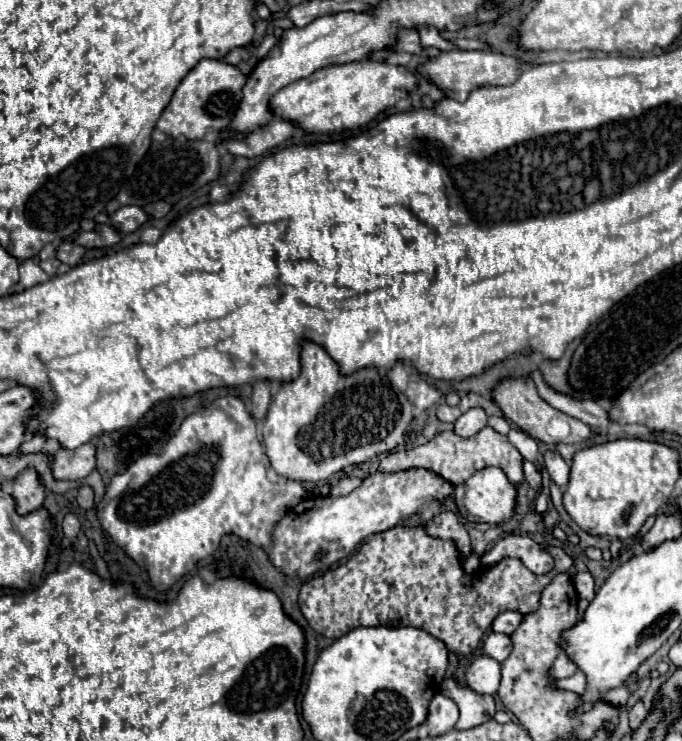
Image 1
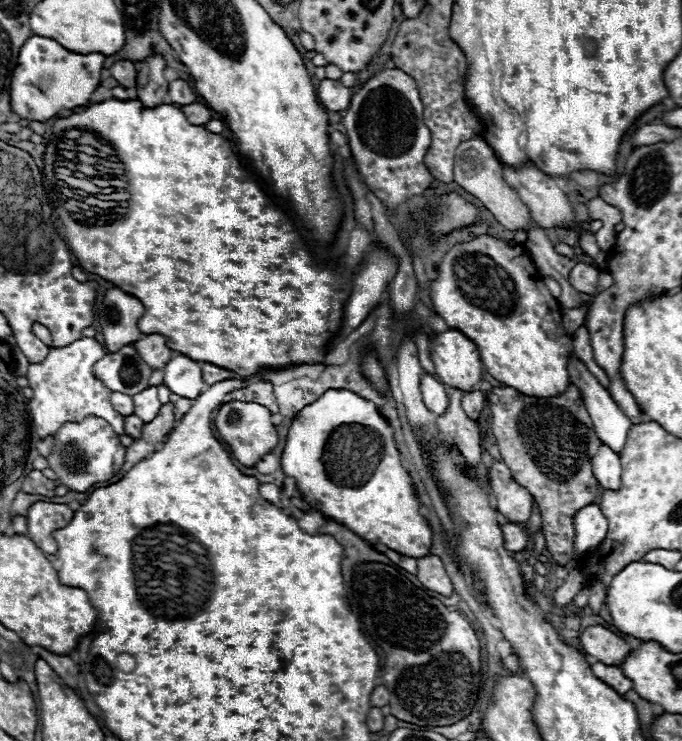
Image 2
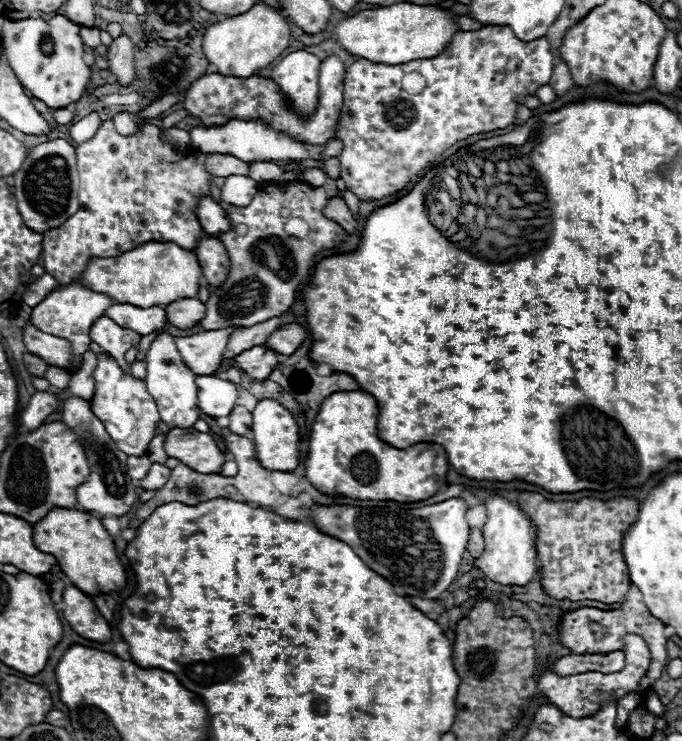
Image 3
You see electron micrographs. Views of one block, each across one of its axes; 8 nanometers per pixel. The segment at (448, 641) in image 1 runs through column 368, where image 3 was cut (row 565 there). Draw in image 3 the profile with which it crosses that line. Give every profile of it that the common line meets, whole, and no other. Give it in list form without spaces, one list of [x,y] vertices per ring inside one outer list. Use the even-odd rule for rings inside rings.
[[[518,492],[518,504],[538,526],[538,572],[544,592],[552,598],[598,600],[604,604],[624,602],[630,588],[628,568],[622,554],[626,528],[638,516],[638,500],[632,496],[612,496],[610,500],[548,500],[538,492]]]

